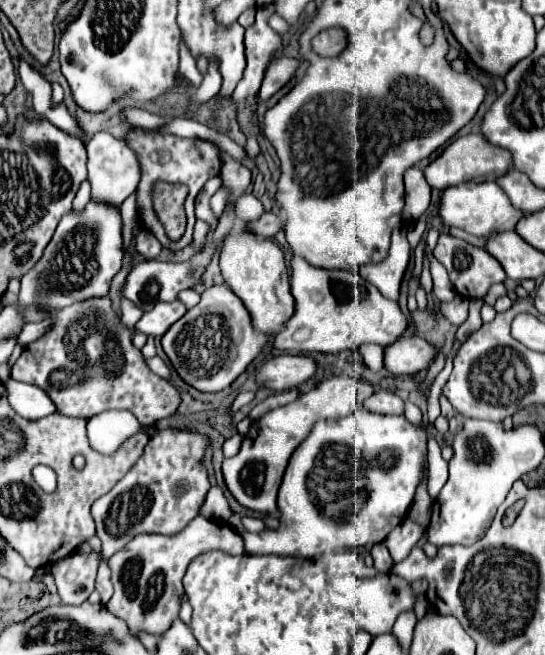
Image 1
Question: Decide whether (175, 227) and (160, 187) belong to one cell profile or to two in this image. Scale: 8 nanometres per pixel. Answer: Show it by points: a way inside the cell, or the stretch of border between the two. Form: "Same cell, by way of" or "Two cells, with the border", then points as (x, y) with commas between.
Same cell, by way of (167, 204)

